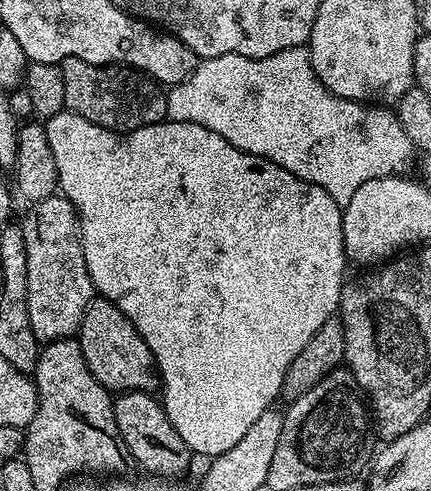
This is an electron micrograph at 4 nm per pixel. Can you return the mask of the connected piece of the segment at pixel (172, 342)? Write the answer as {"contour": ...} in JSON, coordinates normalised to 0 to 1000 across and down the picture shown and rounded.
{"contour":[[[148,222],[111,240],[104,257],[123,328],[132,328],[137,389],[174,422],[183,489],[211,578],[237,607],[262,613],[262,621],[299,646],[336,703],[346,703],[369,749],[374,819],[401,874],[420,882],[420,898],[429,898],[455,929],[497,931],[522,923],[522,914],[541,914],[541,906],[568,890],[587,857],[596,857],[606,841],[631,835],[636,821],[629,819],[650,811],[664,754],[687,733],[689,719],[717,701],[745,662],[784,635],[800,582],[796,550],[810,544],[807,523],[796,513],[796,422],[773,409],[745,377],[726,377],[615,320],[531,295],[513,271],[494,271],[494,263],[476,263],[476,255],[381,246],[278,271],[216,255],[216,246],[197,246],[197,238]]]}

